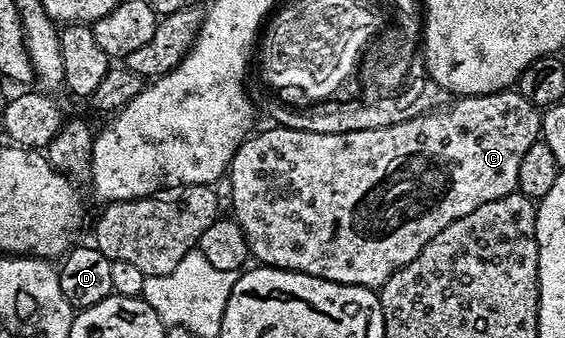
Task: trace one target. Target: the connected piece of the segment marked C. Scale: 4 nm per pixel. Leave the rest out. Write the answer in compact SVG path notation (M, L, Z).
M507 89L505 91L497 91L491 95L464 95L455 98L449 105L443 106L437 111L430 111L427 115L420 117L412 117L412 121L404 121L400 125L388 125L380 129L360 129L359 131L349 131L348 133L308 133L300 129L288 129L287 127L279 127L270 125L267 131L259 130L257 133L251 134L236 150L228 168L228 180L230 179L230 203L234 206L234 219L238 222L241 238L245 239L246 246L251 256L255 255L259 264L267 267L279 267L285 271L303 271L305 275L315 275L321 279L327 279L333 283L343 283L344 285L356 285L357 287L368 287L371 289L380 289L388 281L388 277L392 277L392 273L396 273L404 265L408 265L408 261L412 261L420 253L420 249L424 249L424 245L428 245L428 241L432 241L432 237L436 237L436 233L440 233L440 229L448 229L448 225L452 225L452 221L456 221L460 217L464 217L468 213L472 213L472 209L480 209L480 205L484 205L488 201L496 201L505 195L515 194L518 185L518 174L520 173L520 160L524 157L524 153L528 153L528 149L533 143L539 142L540 132L542 130L542 117L539 108L533 103L528 102L523 95L516 89Z

